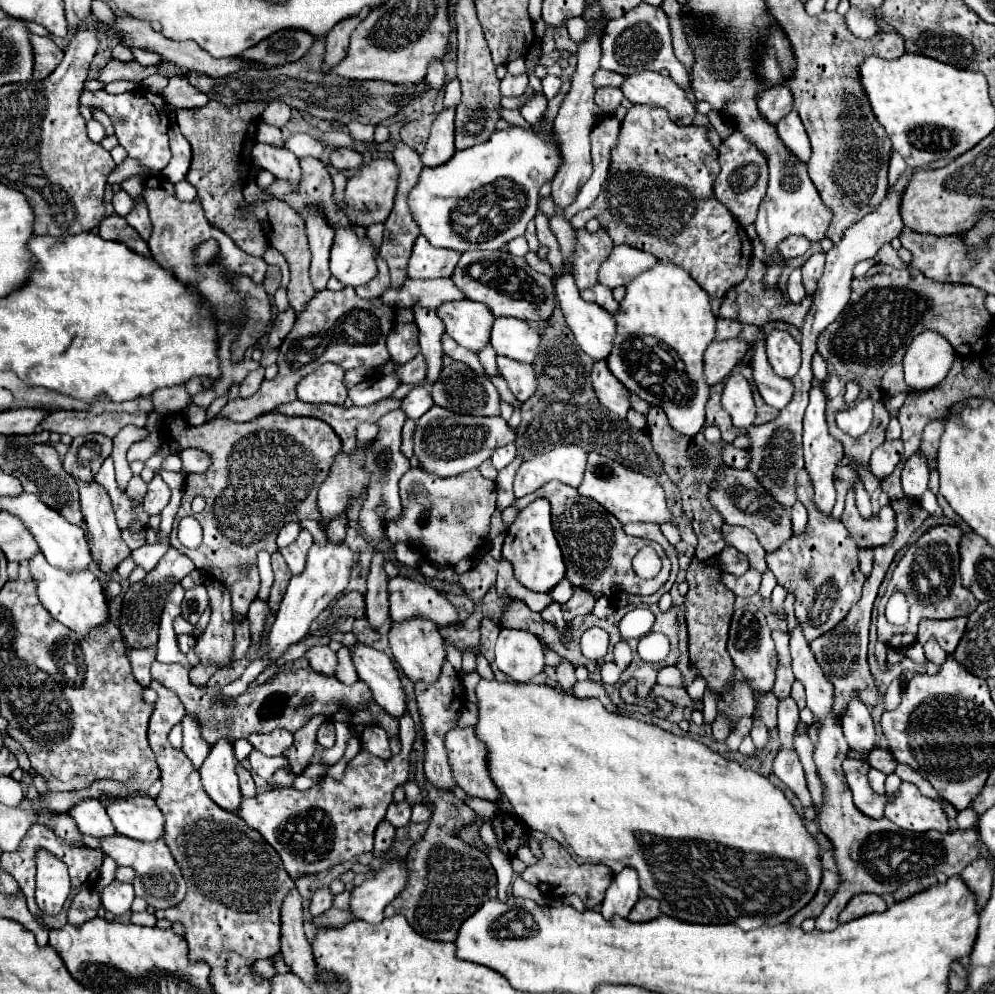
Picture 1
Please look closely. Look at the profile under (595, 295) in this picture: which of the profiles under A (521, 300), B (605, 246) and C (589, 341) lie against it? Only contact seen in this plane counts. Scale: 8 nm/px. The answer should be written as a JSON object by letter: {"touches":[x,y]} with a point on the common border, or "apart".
{"A":"apart","B":{"touches":[587,287]},"C":{"touches":[594,302]}}

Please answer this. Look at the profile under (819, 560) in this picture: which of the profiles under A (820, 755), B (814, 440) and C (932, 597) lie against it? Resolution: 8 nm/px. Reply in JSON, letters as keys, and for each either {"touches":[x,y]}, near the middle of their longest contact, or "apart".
{"A":{"touches":[803,631]},"B":{"touches":[814,493]},"C":"apart"}

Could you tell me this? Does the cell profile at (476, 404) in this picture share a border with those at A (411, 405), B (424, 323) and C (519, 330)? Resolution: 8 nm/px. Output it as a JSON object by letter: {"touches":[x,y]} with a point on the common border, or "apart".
{"A":{"touches":[431,395]},"B":{"touches":[437,377]},"C":"apart"}

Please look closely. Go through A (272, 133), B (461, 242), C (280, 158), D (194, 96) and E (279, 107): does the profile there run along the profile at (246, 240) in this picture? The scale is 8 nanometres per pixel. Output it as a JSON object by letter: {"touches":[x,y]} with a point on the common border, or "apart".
{"A":{"touches":[256,130]},"B":"apart","C":{"touches":[250,154]},"D":{"touches":[192,107]},"E":{"touches":[263,111]}}

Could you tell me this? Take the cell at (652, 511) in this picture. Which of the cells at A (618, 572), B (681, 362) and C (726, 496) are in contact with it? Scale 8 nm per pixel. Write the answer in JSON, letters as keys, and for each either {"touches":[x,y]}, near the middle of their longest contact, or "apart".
{"A":{"touches":[599,504]},"B":"apart","C":"apart"}

